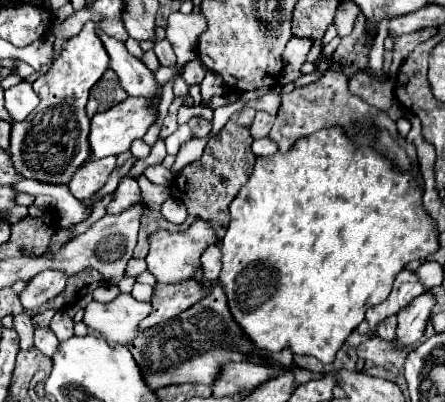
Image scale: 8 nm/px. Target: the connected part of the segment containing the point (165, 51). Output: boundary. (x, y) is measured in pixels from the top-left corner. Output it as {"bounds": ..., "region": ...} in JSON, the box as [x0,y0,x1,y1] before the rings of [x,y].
{"bounds":[153,39,173,67],"region":[[[167,39],[155,43],[153,49],[155,49],[155,55],[157,55],[157,59],[159,59],[161,65],[173,67],[173,47],[171,47],[171,43]]]}

